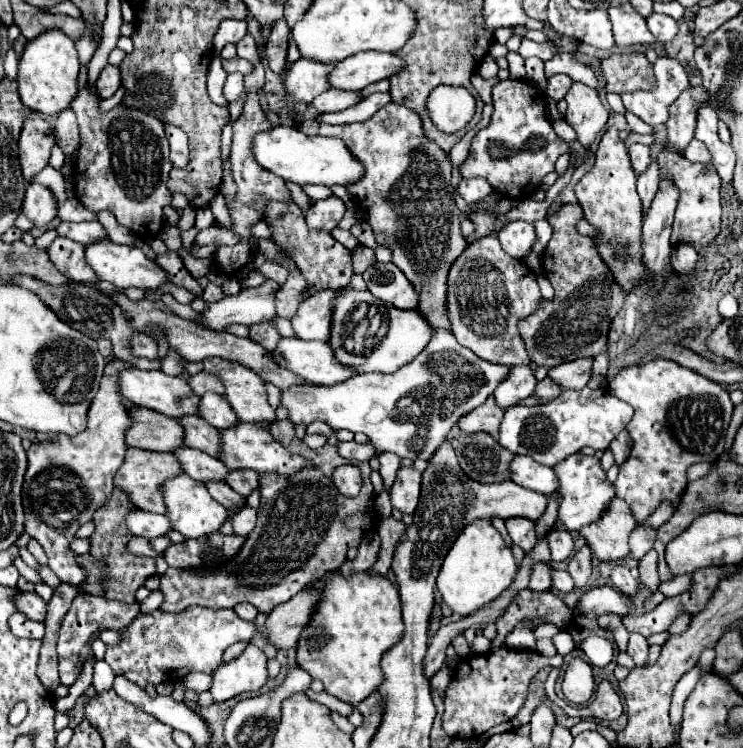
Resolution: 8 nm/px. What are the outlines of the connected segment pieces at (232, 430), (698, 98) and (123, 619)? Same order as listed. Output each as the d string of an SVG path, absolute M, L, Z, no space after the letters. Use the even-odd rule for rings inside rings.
M238 423L234 427L220 429L218 433L220 433L220 453L218 453L218 459L228 469L254 469L258 473L272 471L272 473L280 473L280 475L292 475L304 463L302 457L296 457L296 455L288 453L286 449L282 449L282 445L278 445L268 431L262 431L254 423Z
M688 87L672 105L668 119L668 143L670 153L684 155L688 143L694 139L694 107L698 103L706 103L704 87ZM694 91L694 95L690 95Z
M78 595L70 607L70 611L64 615L62 625L60 625L60 633L58 633L58 659L60 659L60 683L62 685L72 685L80 671L82 671L82 663L80 663L80 649L88 643L88 639L98 631L98 629L122 629L128 627L136 617L140 615L140 603L122 603L122 601L112 601L106 597L96 597L96 595Z

